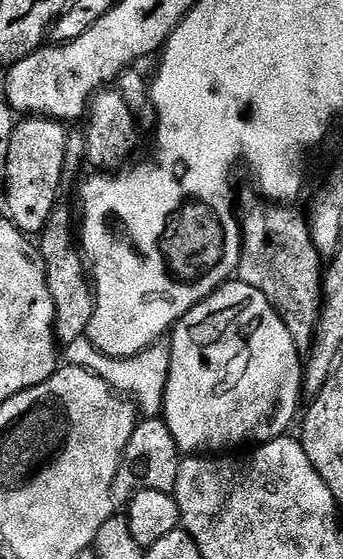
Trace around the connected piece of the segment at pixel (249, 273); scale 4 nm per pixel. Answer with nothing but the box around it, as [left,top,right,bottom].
[239,199,322,338]

